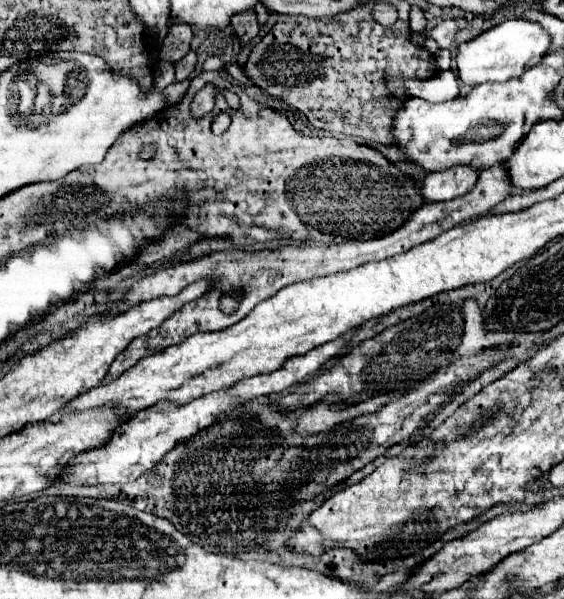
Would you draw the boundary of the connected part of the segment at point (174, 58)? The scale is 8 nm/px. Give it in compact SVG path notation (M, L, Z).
M169 24L169 34L161 48L161 60L175 64L191 50L191 26L187 24Z

